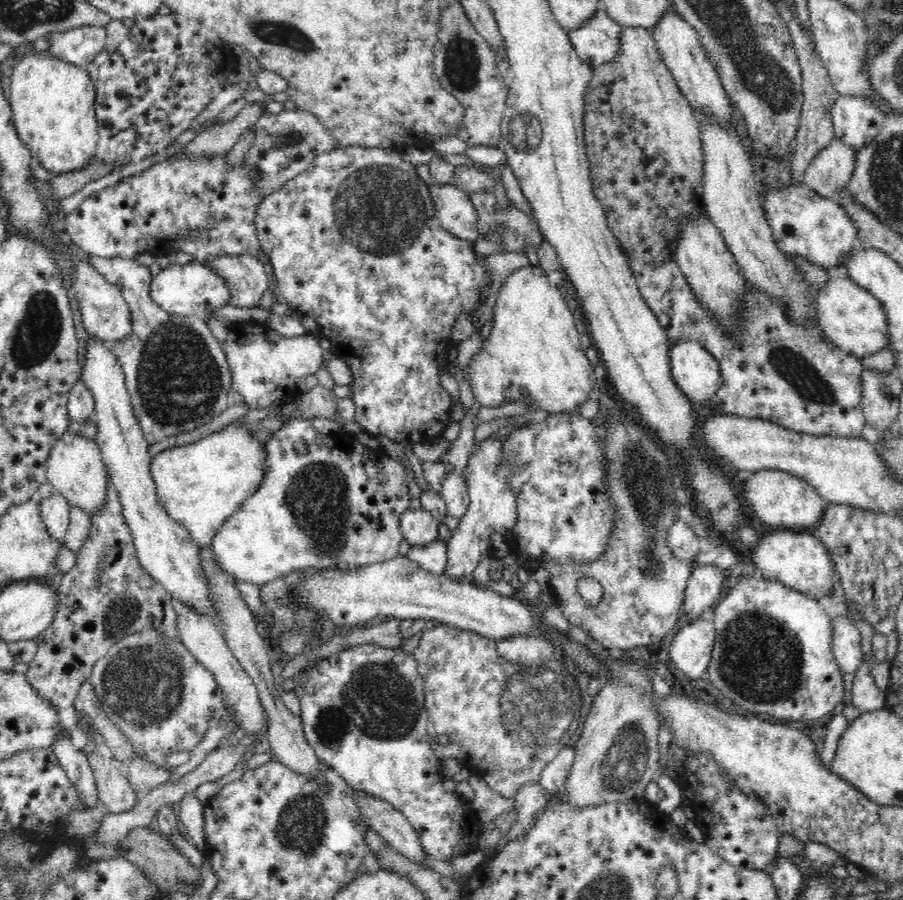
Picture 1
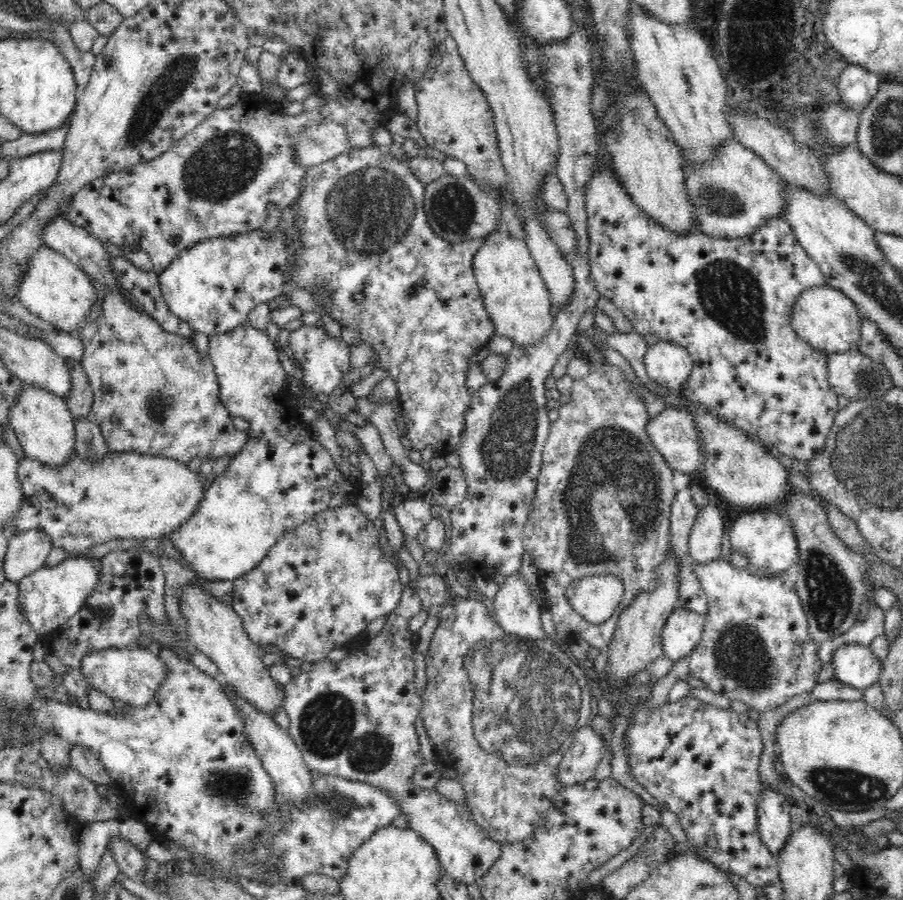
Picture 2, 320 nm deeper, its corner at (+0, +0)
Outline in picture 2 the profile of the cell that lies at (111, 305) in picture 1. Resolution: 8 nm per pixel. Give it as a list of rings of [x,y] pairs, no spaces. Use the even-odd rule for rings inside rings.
[[[42,246],[32,256],[27,271],[21,276],[17,297],[24,308],[34,316],[51,322],[58,331],[73,334],[82,329],[82,324],[89,315],[93,302],[102,297],[98,295],[90,279],[90,276],[62,254]]]

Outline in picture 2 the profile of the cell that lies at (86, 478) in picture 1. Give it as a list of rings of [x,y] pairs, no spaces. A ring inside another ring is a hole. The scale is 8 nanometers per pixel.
[[[24,385],[24,392],[9,408],[9,426],[26,457],[52,467],[62,466],[75,452],[75,424],[65,398],[51,394],[36,385]]]

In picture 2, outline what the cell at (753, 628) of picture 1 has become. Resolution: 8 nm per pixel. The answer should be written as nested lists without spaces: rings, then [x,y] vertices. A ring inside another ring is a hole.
[[[719,557],[707,563],[694,562],[693,573],[708,596],[709,610],[705,616],[702,640],[689,656],[692,677],[705,682],[706,689],[730,700],[744,702],[748,709],[758,712],[781,706],[796,694],[812,693],[824,663],[818,659],[819,643],[810,637],[808,618],[795,584],[778,575],[759,577]]]

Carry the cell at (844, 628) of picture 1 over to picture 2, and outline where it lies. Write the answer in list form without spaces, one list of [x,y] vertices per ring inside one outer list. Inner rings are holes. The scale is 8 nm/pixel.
[[[855,643],[834,650],[834,679],[864,691],[880,681],[883,664],[868,646]]]

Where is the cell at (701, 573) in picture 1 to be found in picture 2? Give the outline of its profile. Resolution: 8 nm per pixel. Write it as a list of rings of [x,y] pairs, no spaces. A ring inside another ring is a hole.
[[[712,504],[698,510],[688,539],[689,556],[696,563],[707,563],[722,554],[724,524],[720,510]]]

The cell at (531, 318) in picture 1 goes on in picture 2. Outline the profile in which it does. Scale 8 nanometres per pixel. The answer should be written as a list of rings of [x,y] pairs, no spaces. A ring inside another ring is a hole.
[[[492,231],[473,259],[473,273],[496,335],[527,347],[542,340],[555,319],[546,283],[536,266],[526,241],[510,233]]]

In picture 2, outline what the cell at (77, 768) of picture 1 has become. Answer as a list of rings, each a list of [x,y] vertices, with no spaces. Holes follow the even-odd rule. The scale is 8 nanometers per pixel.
[[[112,838],[107,847],[110,847],[110,851],[118,863],[119,872],[125,874],[128,879],[142,880],[143,873],[146,870],[146,862],[140,849],[119,838]]]

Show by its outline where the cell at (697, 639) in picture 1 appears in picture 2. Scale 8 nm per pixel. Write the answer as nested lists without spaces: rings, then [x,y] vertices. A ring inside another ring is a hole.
[[[677,605],[662,630],[664,656],[673,662],[688,658],[702,640],[705,617]]]

